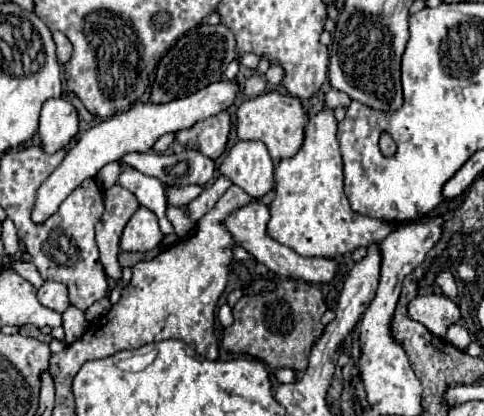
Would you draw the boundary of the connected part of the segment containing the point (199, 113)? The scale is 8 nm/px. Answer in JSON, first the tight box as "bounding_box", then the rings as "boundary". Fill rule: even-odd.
{"bounding_box":[31,80,239,224],"boundary":[[[223,80],[223,82],[213,82],[207,88],[181,98],[181,100],[171,100],[167,104],[151,104],[151,102],[141,102],[141,104],[133,104],[129,110],[119,112],[99,124],[95,124],[93,128],[89,128],[79,142],[67,152],[67,156],[63,158],[63,162],[55,168],[55,172],[41,184],[41,188],[37,190],[37,198],[35,198],[35,206],[31,212],[31,220],[35,224],[43,224],[47,218],[51,218],[59,204],[79,186],[83,184],[83,180],[95,178],[97,172],[115,160],[121,160],[125,154],[129,152],[149,152],[151,146],[155,144],[155,140],[159,140],[163,134],[169,132],[179,132],[185,128],[195,126],[199,120],[205,120],[209,116],[219,114],[221,110],[227,110],[233,102],[235,96],[239,92],[239,86],[235,82]]]}

